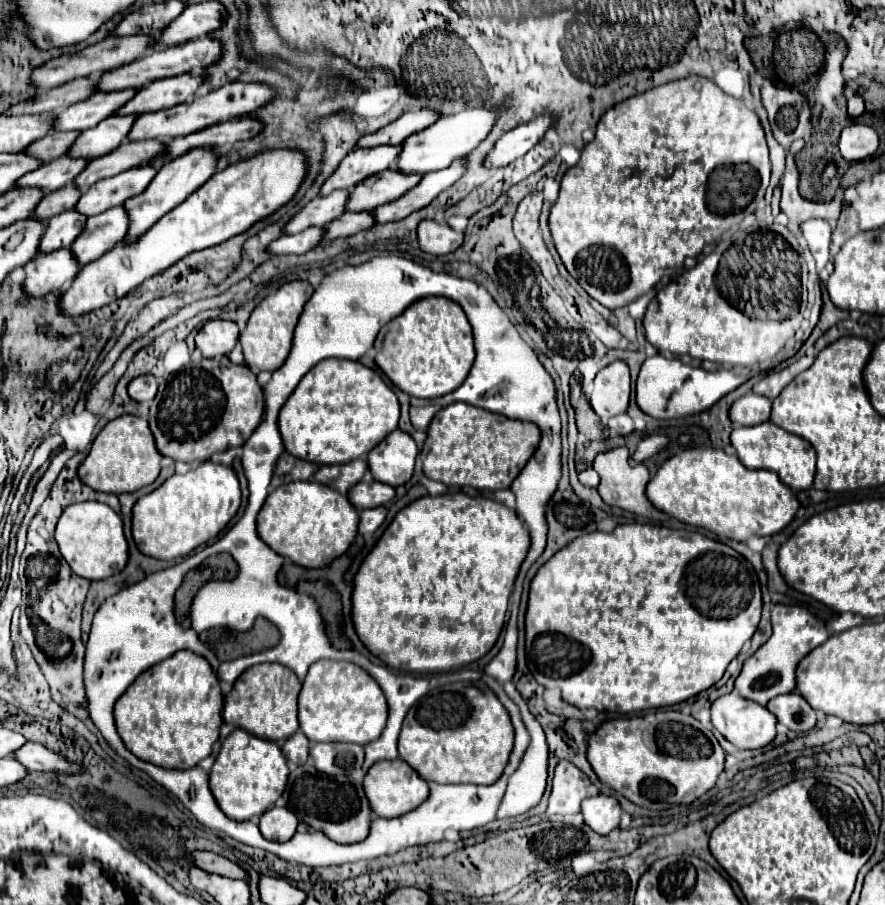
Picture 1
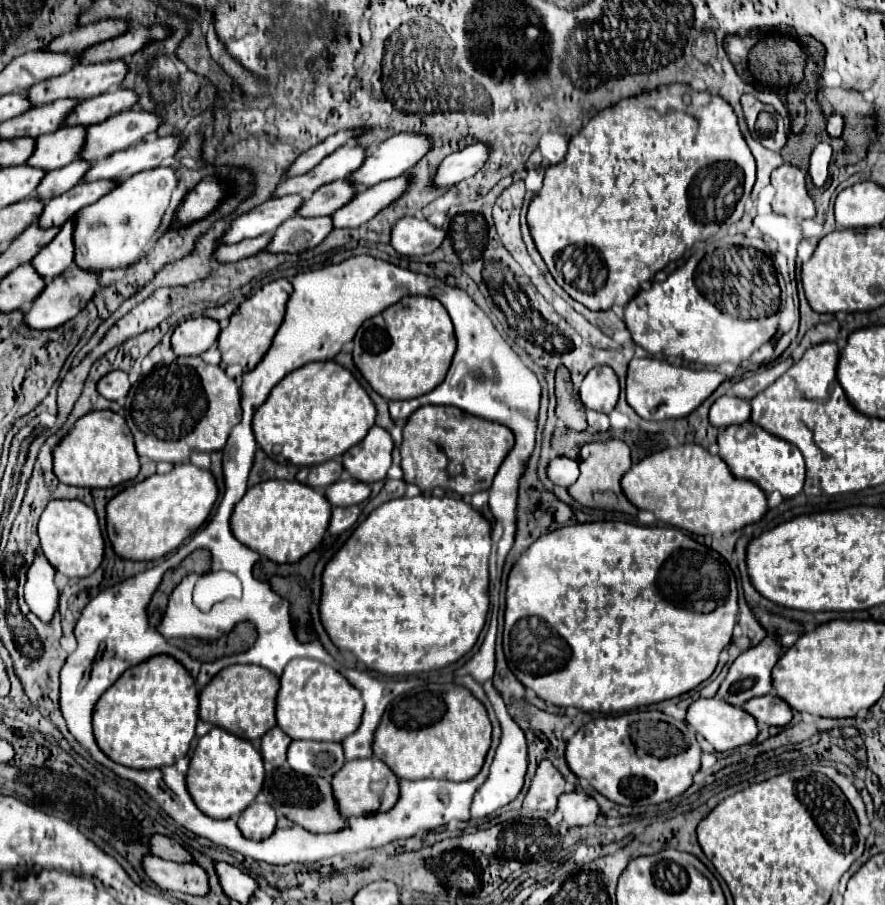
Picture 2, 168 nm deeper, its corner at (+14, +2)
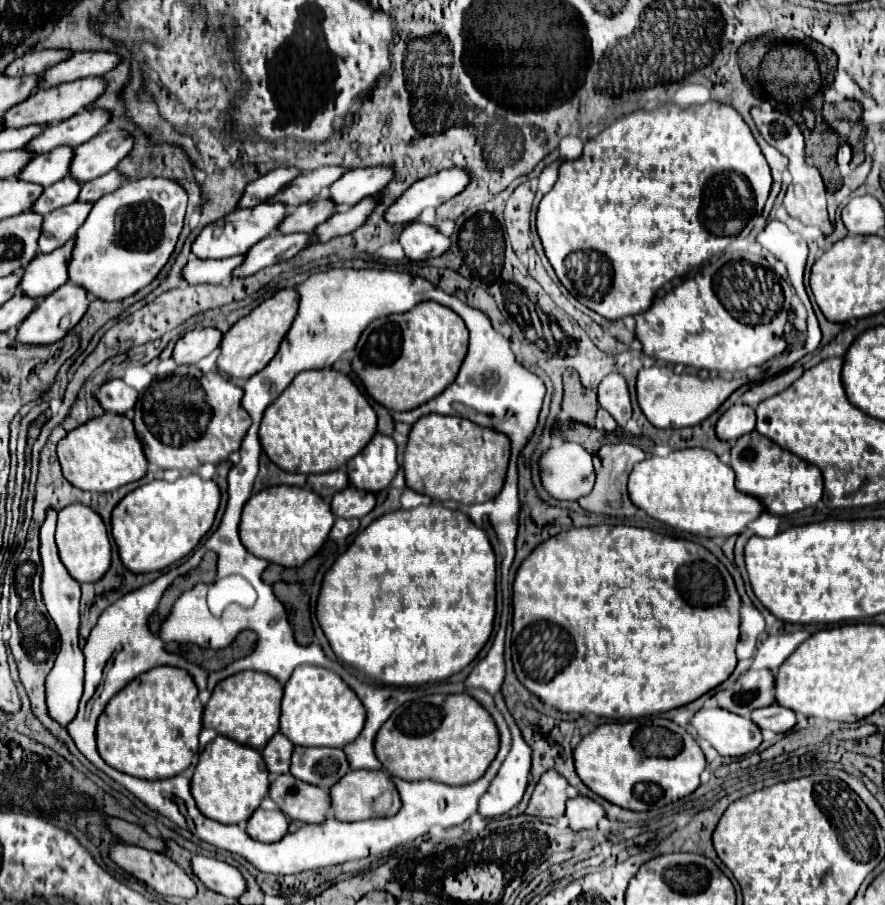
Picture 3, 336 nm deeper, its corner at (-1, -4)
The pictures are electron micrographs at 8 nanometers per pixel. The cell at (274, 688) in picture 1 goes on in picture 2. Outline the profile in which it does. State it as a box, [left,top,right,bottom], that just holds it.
[199,666,279,742]

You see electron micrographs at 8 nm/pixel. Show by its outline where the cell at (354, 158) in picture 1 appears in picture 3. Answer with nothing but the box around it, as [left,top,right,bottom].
[270,166,346,208]

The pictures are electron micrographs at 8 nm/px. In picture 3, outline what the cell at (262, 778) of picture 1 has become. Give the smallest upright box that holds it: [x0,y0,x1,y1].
[190,736,268,824]

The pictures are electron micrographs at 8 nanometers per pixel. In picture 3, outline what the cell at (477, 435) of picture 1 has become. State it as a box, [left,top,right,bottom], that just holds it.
[404,414,510,504]

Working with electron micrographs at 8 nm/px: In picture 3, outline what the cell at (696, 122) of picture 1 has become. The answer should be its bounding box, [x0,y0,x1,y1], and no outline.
[536,100,772,320]

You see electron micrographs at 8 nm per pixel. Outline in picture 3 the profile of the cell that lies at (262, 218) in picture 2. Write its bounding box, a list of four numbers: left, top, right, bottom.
[192,202,286,260]

